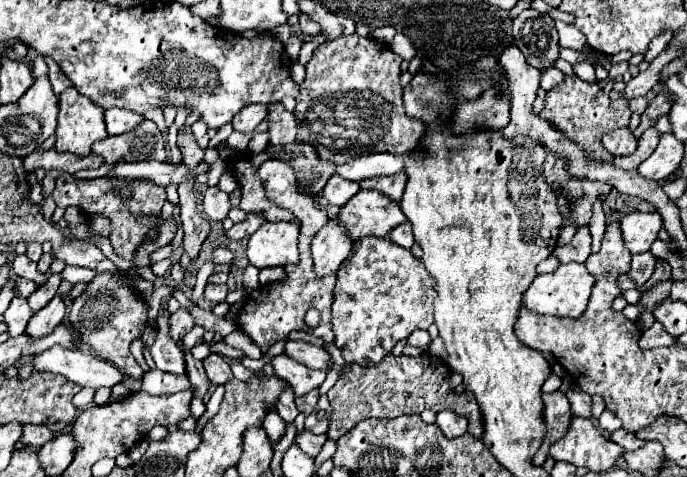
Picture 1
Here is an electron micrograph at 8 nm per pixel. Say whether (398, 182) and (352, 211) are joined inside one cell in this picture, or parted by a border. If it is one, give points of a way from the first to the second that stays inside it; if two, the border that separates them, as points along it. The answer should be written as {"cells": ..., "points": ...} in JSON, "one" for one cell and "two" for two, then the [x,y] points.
{"cells":"two","points":[[361,189],[375,189],[376,191],[381,191],[384,195],[387,195],[390,199],[392,199],[392,201],[399,202]]}

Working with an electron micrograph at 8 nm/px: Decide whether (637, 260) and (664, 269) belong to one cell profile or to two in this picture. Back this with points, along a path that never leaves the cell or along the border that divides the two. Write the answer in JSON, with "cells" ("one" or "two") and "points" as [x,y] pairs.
{"cells":"two","points":[[638,288],[643,286],[651,278],[652,274],[655,271],[657,259]]}

